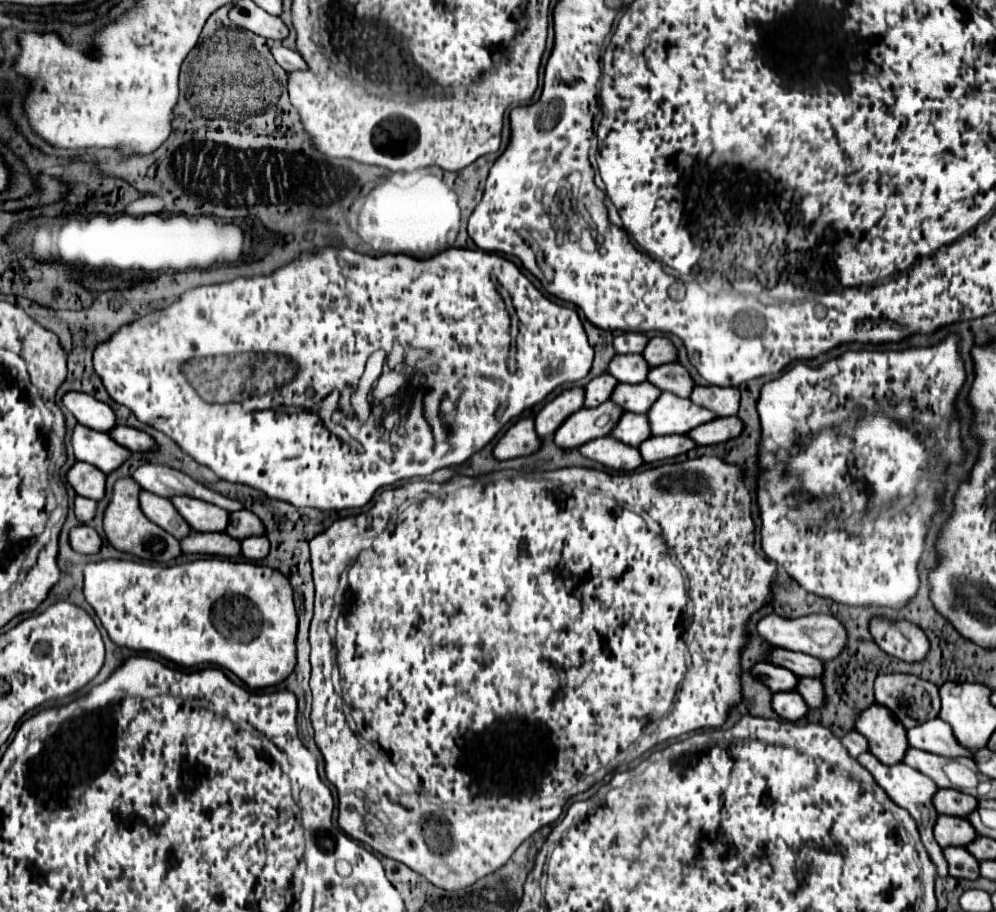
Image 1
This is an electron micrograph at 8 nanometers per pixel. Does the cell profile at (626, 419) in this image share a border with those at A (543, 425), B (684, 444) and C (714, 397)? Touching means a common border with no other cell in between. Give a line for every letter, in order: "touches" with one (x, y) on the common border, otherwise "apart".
A: apart
B: touches (642, 441)
C: apart

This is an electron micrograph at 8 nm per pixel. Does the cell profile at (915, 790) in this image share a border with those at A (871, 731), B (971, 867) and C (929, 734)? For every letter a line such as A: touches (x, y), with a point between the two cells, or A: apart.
A: touches (880, 761)
B: touches (945, 861)
C: apart

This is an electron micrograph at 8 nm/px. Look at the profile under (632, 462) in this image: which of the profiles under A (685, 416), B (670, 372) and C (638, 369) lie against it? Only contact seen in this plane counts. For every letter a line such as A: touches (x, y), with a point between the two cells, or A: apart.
A: apart
B: apart
C: apart

